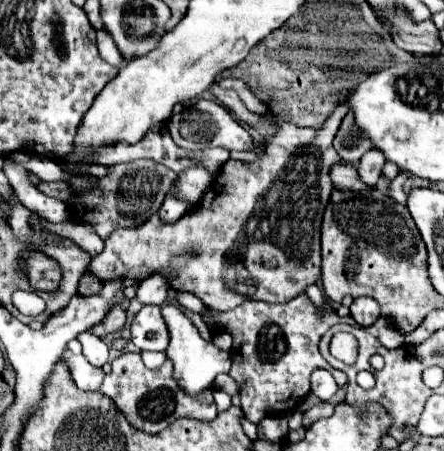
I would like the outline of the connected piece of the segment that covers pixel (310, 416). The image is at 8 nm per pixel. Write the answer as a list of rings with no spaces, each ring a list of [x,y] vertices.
[[[319,403],[319,405],[315,405],[315,407],[311,407],[309,411],[305,411],[303,413],[303,427],[307,429],[313,421],[319,421],[319,419],[323,419],[323,417],[329,417],[331,413],[333,413],[333,403]]]

